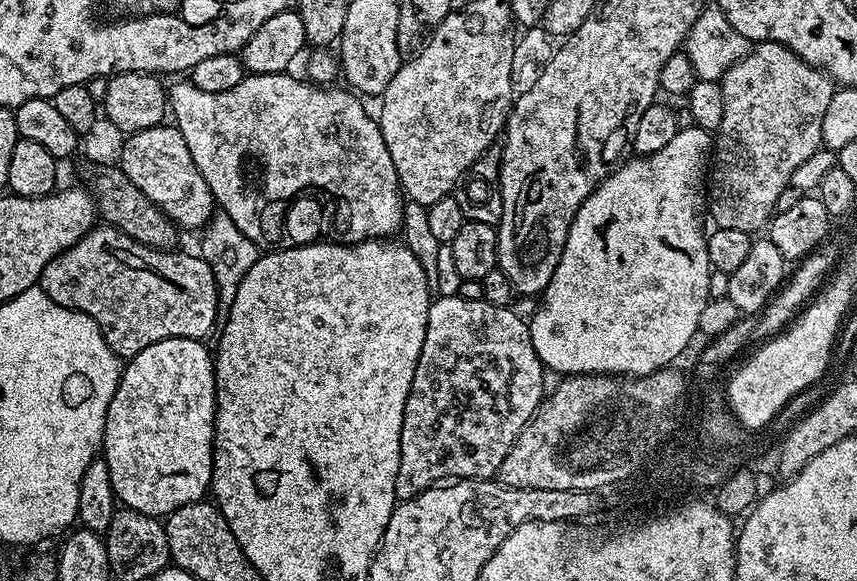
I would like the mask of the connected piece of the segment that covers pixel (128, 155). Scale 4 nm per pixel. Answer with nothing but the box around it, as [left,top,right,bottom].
[118,123,214,229]

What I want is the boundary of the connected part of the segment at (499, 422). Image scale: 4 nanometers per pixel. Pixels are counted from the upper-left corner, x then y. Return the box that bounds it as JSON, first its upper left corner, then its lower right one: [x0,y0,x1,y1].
[397,295,546,501]

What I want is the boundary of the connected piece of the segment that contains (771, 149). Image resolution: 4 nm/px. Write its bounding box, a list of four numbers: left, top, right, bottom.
[706,40,834,234]

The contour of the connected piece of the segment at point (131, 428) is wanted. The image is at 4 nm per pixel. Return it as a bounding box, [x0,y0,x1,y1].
[102,338,216,518]

